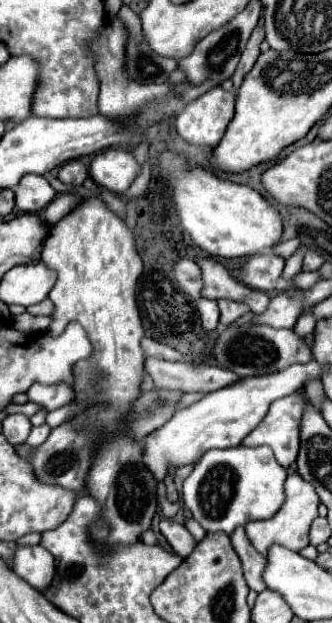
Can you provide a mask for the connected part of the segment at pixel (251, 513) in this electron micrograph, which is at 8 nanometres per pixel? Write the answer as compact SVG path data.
M234 446L226 450L208 450L184 480L184 506L206 532L232 534L236 526L252 520L272 518L286 500L286 468L278 464L270 446Z

